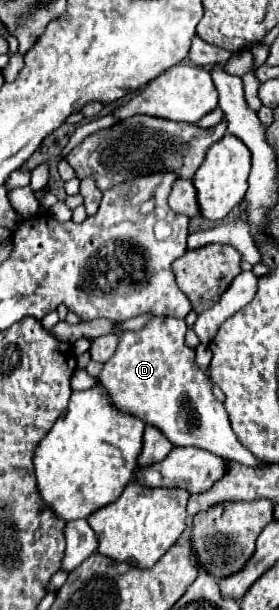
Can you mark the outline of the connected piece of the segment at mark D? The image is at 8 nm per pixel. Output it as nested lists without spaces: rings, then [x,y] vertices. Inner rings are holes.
[[[155,317],[139,331],[125,331],[119,337],[119,347],[117,347],[115,355],[105,363],[97,381],[109,391],[111,401],[119,409],[129,411],[129,413],[137,415],[139,419],[143,419],[145,423],[161,429],[173,445],[177,445],[177,447],[193,445],[193,447],[211,451],[219,457],[229,457],[229,459],[241,461],[251,467],[261,465],[261,461],[255,459],[237,441],[237,437],[229,425],[223,403],[217,403],[217,399],[213,397],[213,391],[211,391],[213,385],[211,385],[207,373],[195,365],[195,351],[185,345],[185,331],[187,331],[185,321],[175,319],[175,317]]]

